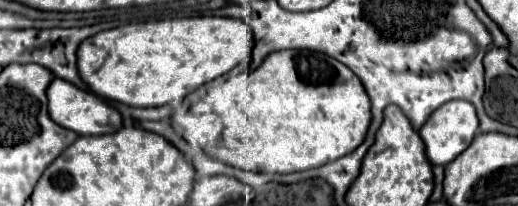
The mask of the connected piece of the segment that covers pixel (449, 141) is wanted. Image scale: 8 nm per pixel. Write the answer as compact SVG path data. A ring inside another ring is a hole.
M448 101L442 107L430 115L430 119L420 129L420 137L426 143L426 155L432 165L448 165L452 159L456 159L474 139L478 131L478 115L472 103L468 101Z

